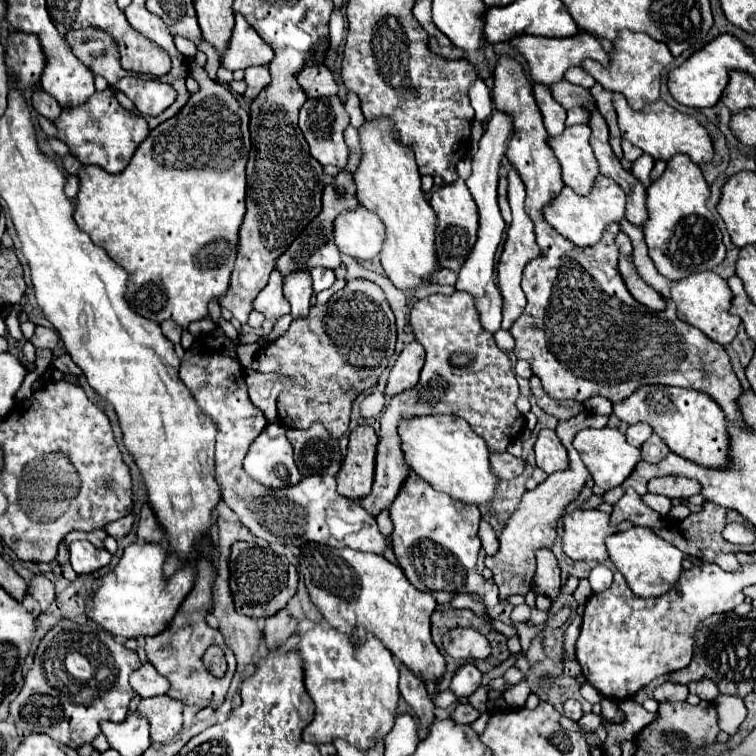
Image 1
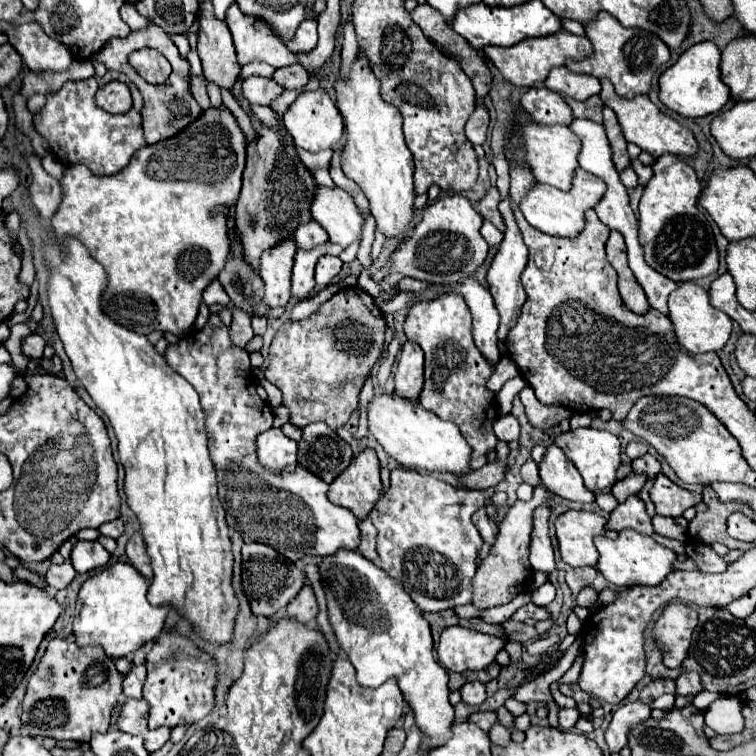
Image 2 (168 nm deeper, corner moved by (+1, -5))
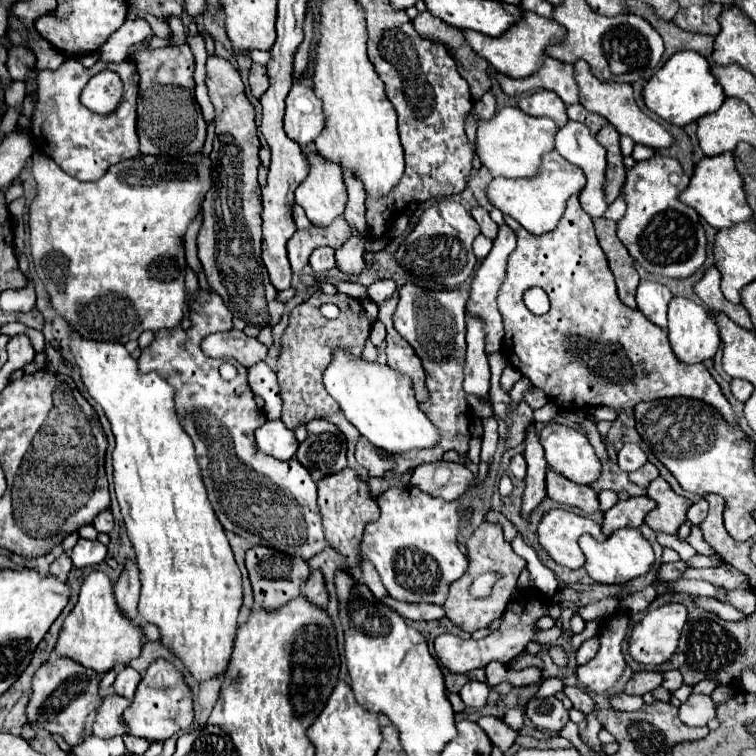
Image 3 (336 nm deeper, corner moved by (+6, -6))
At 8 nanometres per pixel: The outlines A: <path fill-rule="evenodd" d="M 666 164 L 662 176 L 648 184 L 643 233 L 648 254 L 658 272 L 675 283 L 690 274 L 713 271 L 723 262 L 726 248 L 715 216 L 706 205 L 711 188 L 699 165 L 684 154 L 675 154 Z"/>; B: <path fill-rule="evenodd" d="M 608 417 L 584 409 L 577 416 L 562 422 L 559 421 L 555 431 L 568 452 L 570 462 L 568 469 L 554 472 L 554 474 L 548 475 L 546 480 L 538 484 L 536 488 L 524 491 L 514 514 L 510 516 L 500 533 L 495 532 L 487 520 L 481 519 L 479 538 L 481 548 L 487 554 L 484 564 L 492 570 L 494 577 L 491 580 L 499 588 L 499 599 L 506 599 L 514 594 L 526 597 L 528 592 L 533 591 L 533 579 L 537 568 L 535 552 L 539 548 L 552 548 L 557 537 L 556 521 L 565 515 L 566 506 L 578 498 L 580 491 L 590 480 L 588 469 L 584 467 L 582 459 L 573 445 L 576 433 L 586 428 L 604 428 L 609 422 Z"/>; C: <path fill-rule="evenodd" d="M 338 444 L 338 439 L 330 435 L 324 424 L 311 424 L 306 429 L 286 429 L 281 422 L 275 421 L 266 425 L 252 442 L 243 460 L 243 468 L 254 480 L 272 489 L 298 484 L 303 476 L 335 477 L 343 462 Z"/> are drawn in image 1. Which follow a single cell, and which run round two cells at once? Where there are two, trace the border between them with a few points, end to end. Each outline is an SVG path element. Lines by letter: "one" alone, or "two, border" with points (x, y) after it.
A: one
B: two, border (498, 533), (498, 549), (494, 553), (487, 555)
C: two, border (287, 429), (286, 436), (292, 447), (293, 459), (297, 470), (302, 476)

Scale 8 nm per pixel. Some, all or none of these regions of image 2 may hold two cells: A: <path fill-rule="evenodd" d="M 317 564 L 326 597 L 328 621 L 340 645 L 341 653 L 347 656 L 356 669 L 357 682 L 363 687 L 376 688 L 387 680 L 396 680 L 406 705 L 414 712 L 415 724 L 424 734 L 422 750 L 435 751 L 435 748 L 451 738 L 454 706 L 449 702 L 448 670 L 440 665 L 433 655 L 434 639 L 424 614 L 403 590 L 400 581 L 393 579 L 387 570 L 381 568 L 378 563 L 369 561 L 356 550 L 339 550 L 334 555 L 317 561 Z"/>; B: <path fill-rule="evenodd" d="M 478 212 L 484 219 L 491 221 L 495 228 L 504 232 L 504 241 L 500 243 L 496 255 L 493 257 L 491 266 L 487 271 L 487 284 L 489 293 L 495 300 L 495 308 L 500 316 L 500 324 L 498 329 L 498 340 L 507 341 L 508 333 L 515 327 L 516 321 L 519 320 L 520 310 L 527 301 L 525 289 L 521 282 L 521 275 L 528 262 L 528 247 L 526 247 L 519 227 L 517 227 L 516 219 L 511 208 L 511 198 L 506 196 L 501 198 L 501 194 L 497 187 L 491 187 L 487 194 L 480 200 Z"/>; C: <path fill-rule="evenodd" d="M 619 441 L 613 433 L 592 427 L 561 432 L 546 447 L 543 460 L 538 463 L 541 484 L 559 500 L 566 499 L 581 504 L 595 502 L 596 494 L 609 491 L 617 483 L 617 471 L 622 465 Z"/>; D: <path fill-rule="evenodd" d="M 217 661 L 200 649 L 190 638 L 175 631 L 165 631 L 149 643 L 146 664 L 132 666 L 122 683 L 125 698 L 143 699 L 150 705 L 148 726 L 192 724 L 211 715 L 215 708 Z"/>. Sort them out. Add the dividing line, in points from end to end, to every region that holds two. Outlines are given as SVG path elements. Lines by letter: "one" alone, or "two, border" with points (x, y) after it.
A: one
B: two, border (502, 200), (498, 203), (497, 208), (504, 221), (505, 231)
C: two, border (553, 443), (574, 464), (583, 483), (595, 494)
D: two, border (146, 664), (144, 681), (142, 698)

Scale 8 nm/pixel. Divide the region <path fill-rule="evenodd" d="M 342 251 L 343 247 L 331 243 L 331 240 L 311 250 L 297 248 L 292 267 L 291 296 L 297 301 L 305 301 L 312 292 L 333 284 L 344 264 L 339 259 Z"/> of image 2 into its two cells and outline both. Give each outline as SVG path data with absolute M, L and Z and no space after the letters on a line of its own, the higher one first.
M328 240L328 243L311 250L297 248L294 265L292 267L291 296L295 297L297 301L309 299L311 293L317 291L314 270L315 266L317 266L319 257L326 254L339 256L342 251L343 247L336 245L336 243L331 243L331 240Z
M326 254L319 257L319 260L317 260L317 266L315 266L314 270L317 289L322 290L333 284L333 279L340 274L343 264L344 263L341 262L339 256Z

